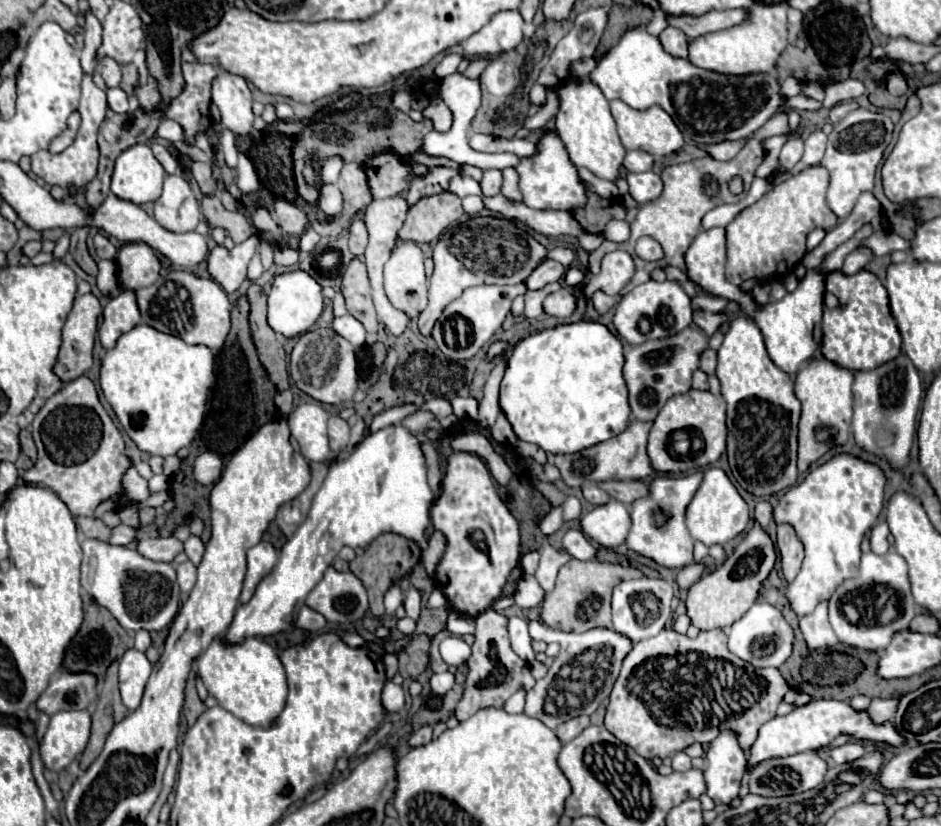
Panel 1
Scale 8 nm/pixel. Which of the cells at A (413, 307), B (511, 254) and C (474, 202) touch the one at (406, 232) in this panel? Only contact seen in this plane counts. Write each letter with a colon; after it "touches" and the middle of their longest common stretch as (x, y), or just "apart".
A: touches (410, 240)
B: touches (447, 229)
C: touches (462, 206)

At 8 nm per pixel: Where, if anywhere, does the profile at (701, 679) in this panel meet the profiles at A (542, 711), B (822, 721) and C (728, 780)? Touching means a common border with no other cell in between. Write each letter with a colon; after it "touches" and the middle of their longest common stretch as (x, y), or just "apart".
A: touches (618, 674)
B: touches (759, 729)
C: touches (736, 739)

